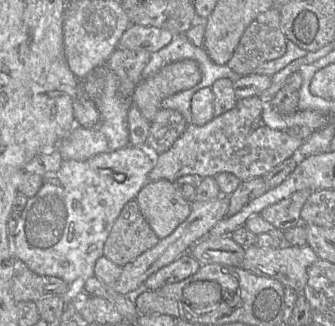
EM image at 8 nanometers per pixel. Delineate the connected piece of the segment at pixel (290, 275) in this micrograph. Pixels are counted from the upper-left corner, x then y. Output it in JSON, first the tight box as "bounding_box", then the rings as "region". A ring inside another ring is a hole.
{"bounding_box":[240,245,318,293],"region":[[[254,245],[245,248],[240,268],[261,277],[278,280],[285,287],[302,293],[308,279],[307,269],[318,259],[308,245],[289,245],[277,249]]]}

